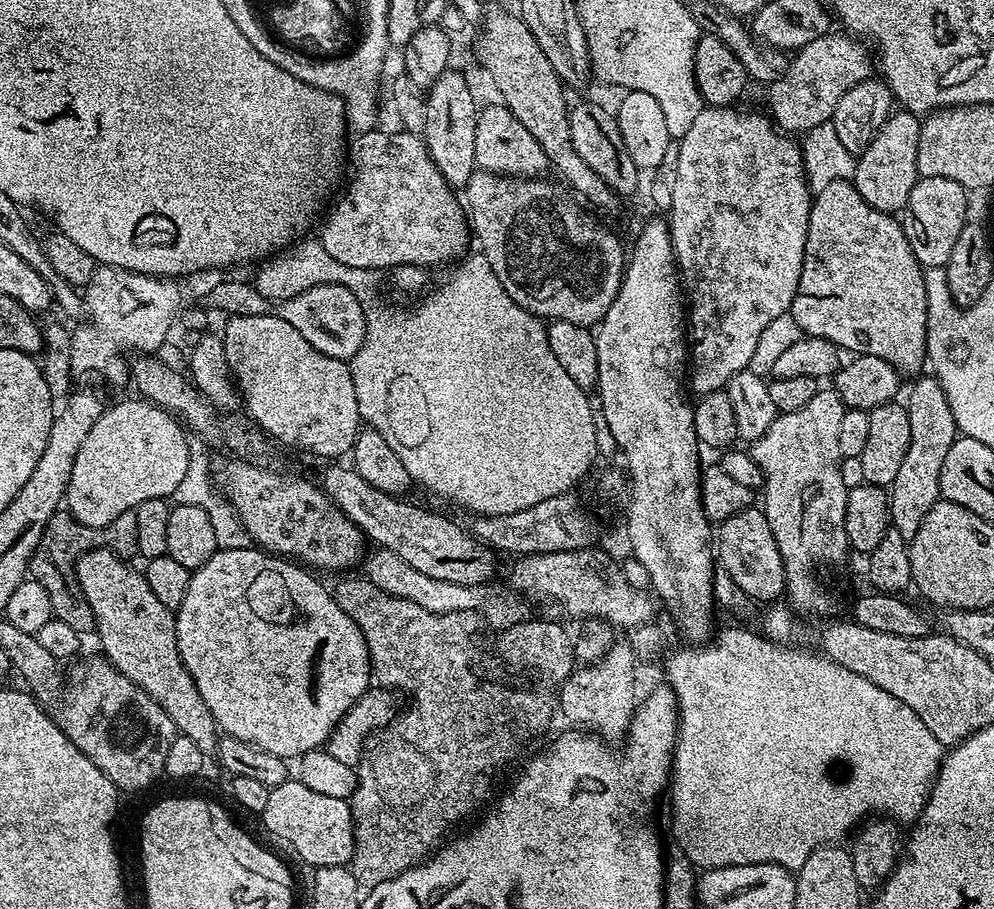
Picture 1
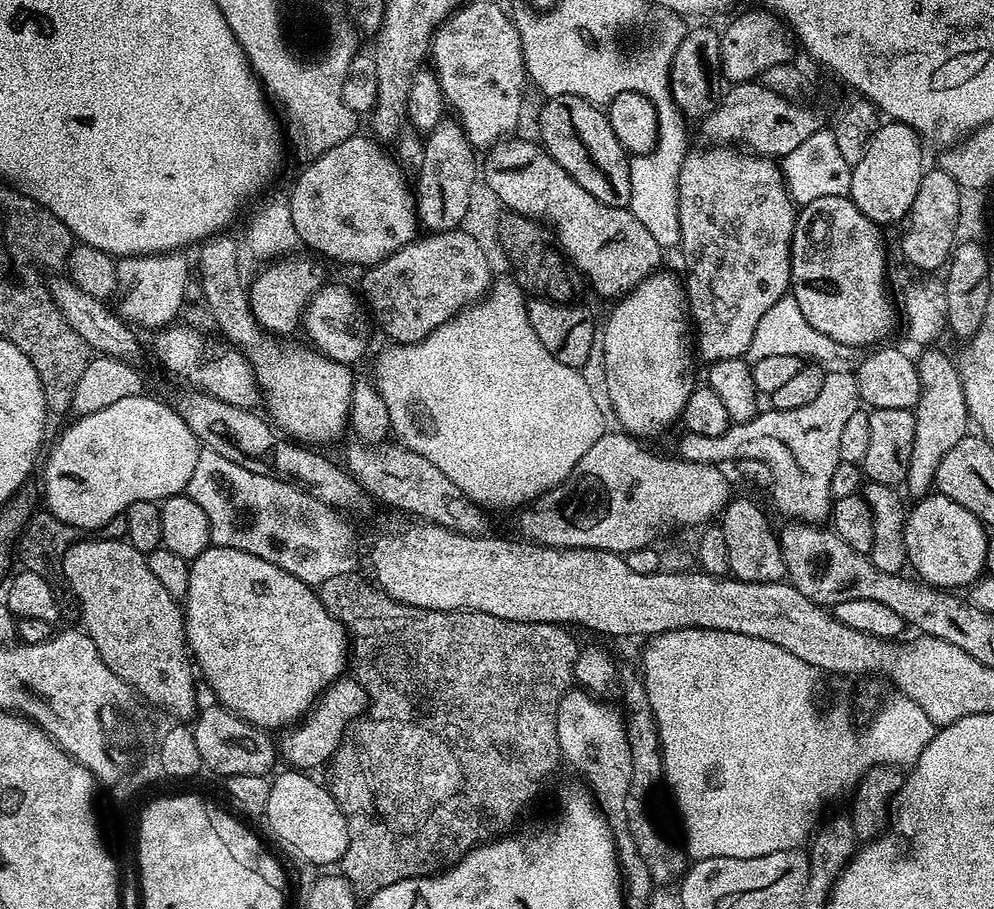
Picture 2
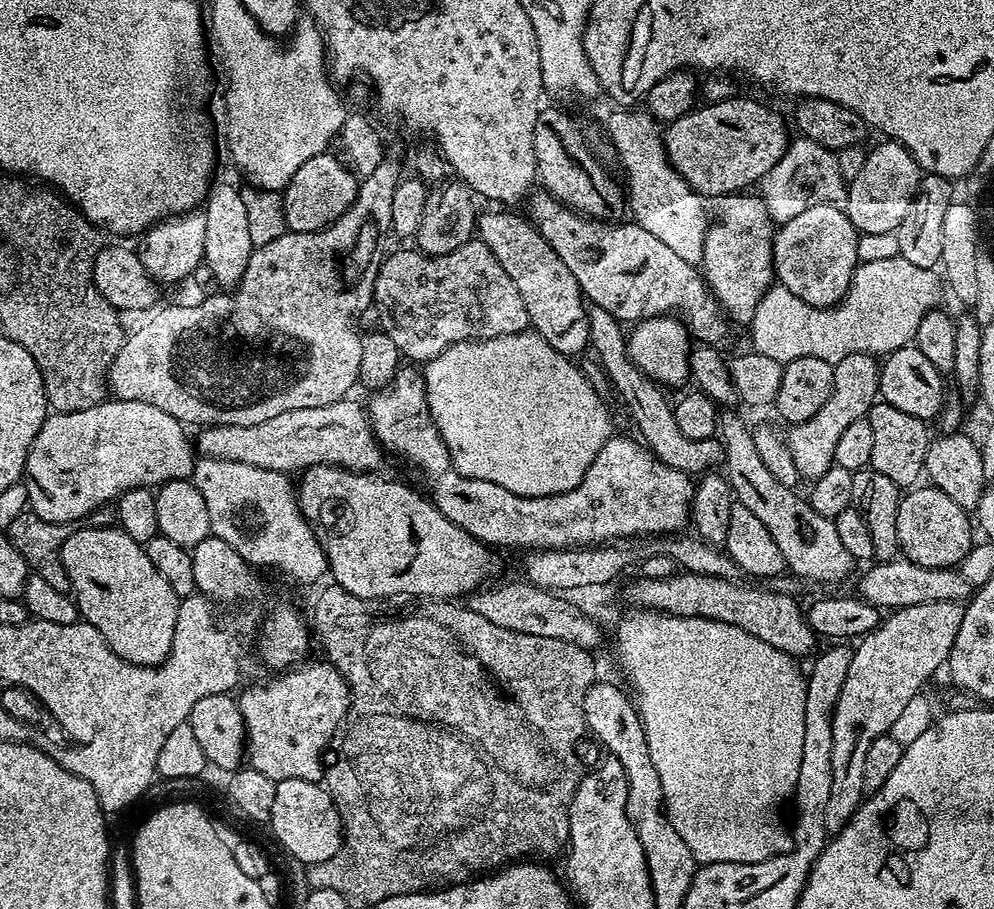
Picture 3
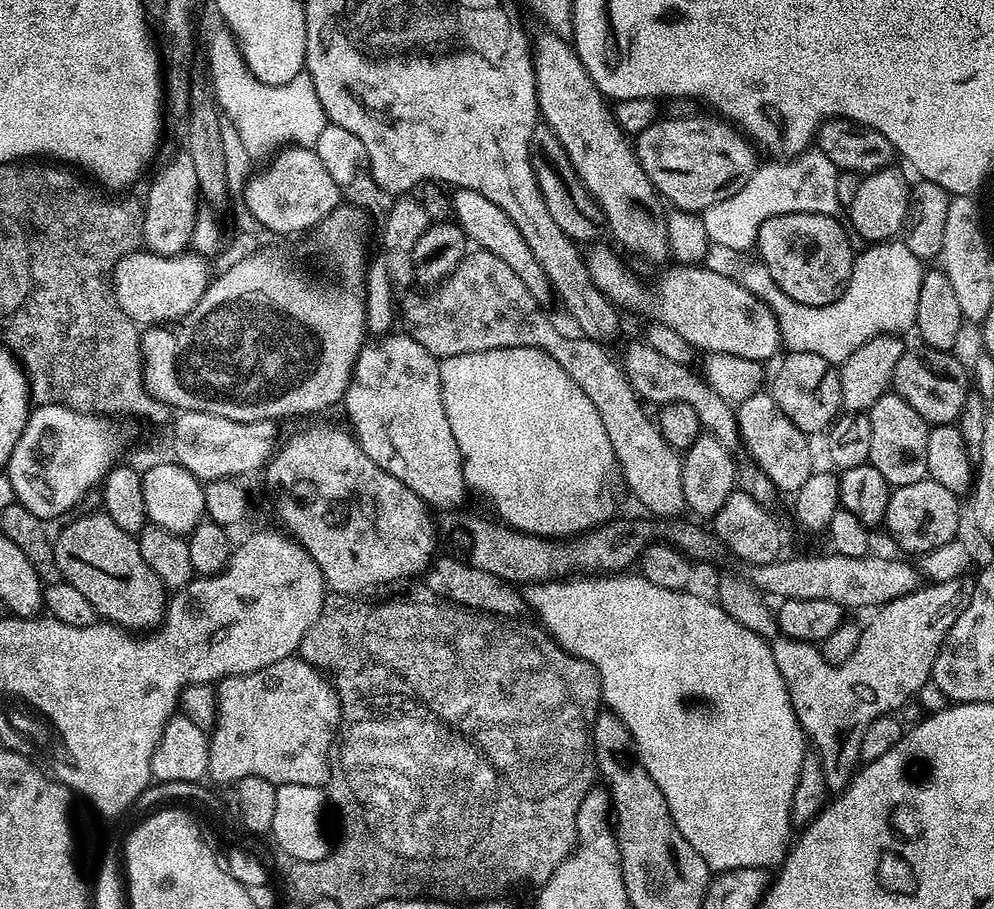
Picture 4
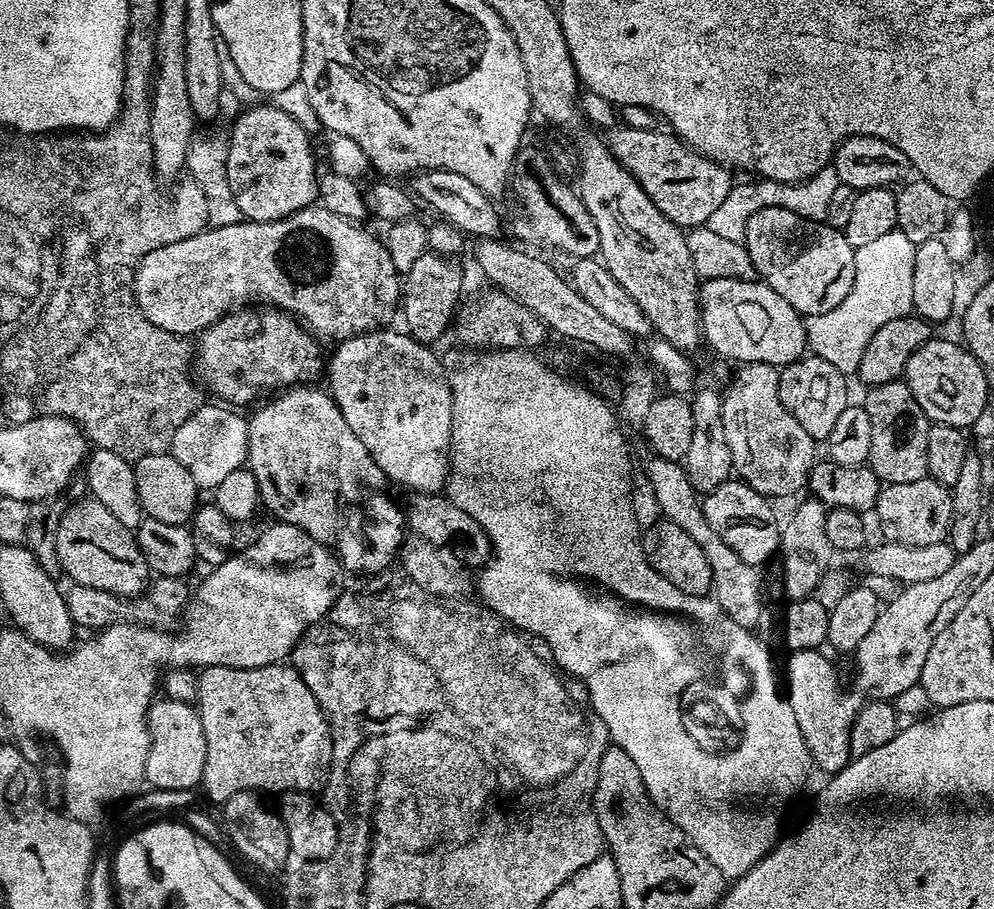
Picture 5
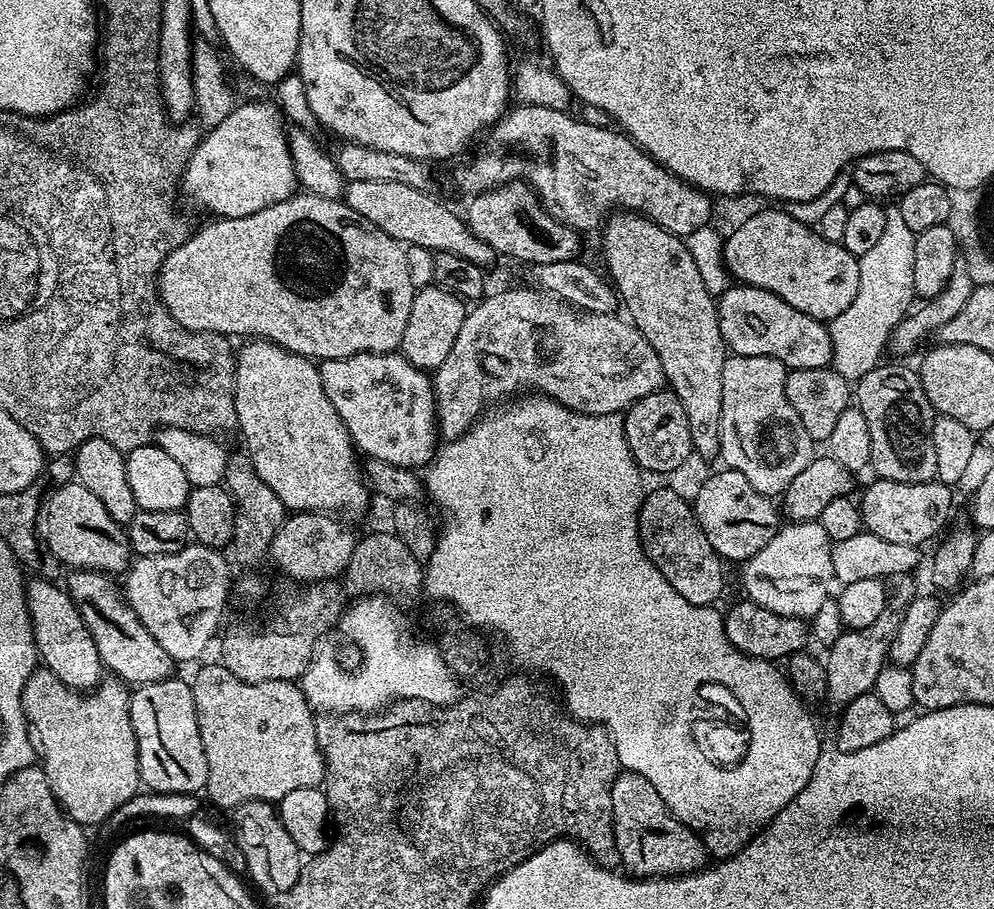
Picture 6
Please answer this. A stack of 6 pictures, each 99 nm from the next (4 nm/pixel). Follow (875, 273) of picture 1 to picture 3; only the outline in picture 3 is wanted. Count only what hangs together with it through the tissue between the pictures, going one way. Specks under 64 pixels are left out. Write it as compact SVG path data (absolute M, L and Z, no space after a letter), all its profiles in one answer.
M835 204L810 206L803 214L775 229L772 241L774 276L779 287L798 294L815 308L830 308L844 299L855 275L860 256L861 233L850 222L843 207Z

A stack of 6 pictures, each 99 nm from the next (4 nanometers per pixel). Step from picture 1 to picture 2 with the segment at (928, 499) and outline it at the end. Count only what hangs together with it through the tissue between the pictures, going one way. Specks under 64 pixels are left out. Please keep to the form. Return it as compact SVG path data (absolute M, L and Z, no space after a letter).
M928 346L921 356L915 357L920 397L914 409L914 451L910 454L910 470L906 481L907 495L923 498L933 491L938 462L946 458L949 450L954 450L958 442L970 432L970 417L966 406L966 394L962 390L960 368L943 352L940 346Z

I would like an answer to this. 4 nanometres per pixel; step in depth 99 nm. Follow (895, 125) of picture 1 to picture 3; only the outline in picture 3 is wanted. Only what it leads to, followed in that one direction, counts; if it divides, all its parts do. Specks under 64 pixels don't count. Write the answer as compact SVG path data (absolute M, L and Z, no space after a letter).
M885 139L880 143L884 144L868 152L858 178L848 184L848 201L842 206L857 232L865 237L895 233L902 218L906 218L912 199L920 191L922 179L920 163L910 154L910 150L895 140Z

